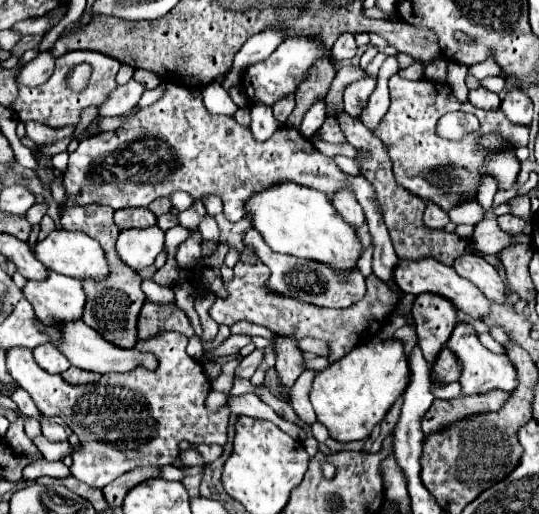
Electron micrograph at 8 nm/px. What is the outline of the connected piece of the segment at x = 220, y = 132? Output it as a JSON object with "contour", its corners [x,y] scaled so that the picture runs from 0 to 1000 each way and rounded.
{"contour":[[[310,160],[302,187],[288,202],[236,226],[224,249],[210,257],[187,257],[150,272],[143,292],[128,300],[128,323],[117,342],[128,381],[124,405],[154,397],[195,397],[210,409],[276,401],[288,385],[340,370],[358,385],[403,377],[414,389],[417,424],[440,432],[455,420],[455,393],[466,377],[510,358],[562,358],[607,381],[633,366],[651,366],[677,412],[690,473],[696,475],[692,533],[744,584],[748,568],[740,568],[725,545],[725,529],[740,502],[711,432],[696,370],[681,346],[636,339],[618,307],[607,307],[581,288],[584,284],[573,268],[532,245],[521,245],[503,272],[481,280],[466,265],[466,253],[440,241],[432,226],[388,222],[377,206],[373,179]]]}

